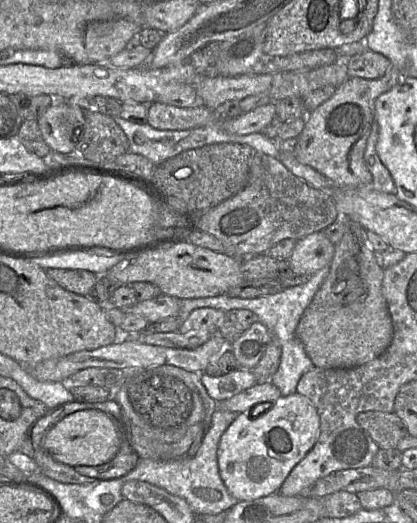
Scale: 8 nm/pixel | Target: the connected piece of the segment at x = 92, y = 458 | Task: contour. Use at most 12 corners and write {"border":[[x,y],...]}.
{"border":[[104,411],[73,412],[44,436],[56,461],[98,466],[121,446]]}

